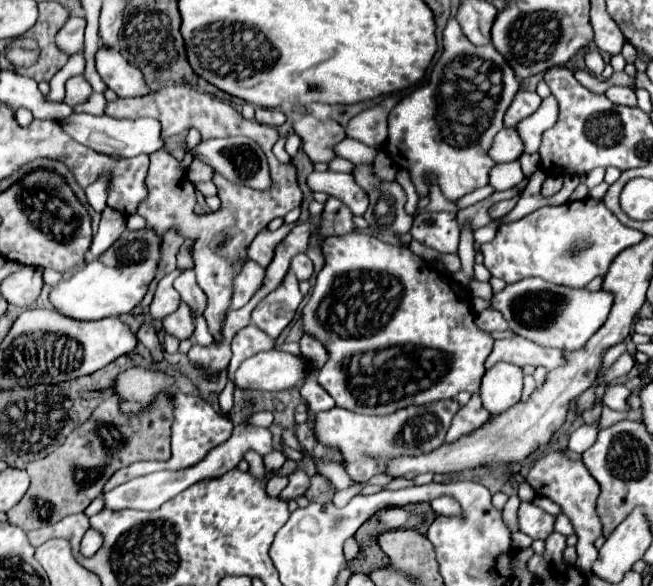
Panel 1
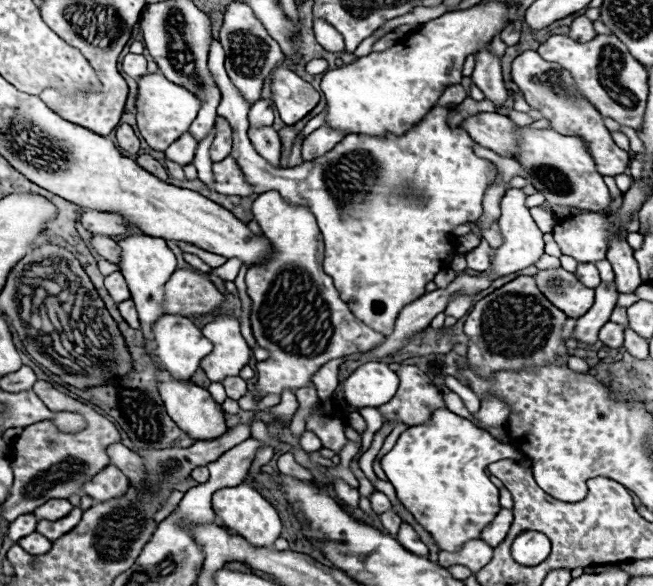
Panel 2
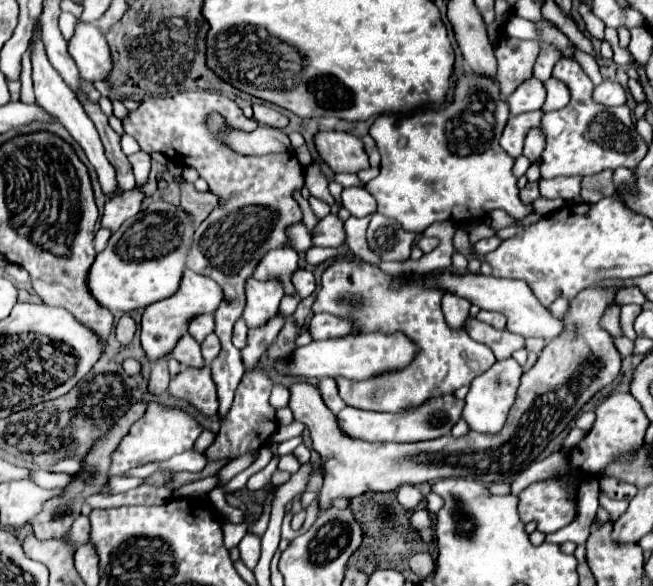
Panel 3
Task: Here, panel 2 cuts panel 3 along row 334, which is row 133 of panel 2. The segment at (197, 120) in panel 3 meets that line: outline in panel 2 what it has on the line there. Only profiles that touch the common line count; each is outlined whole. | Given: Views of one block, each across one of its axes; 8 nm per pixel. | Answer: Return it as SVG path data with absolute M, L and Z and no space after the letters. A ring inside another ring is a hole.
M218 116L216 122L218 122L218 126L216 126L216 138L214 138L212 148L210 148L212 162L224 160L230 154L230 150L232 150L232 130L230 130L230 124L222 116Z

